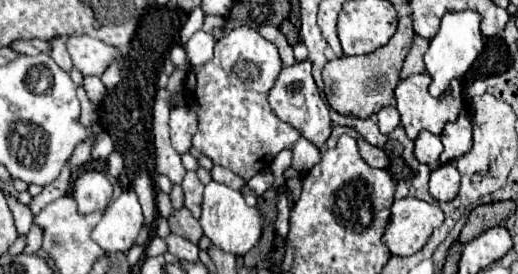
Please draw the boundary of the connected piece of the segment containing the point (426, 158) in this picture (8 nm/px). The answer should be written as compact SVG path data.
M423 130L419 132L417 140L415 140L415 158L421 162L421 164L427 164L431 170L439 166L439 156L443 152L443 144L441 144L441 138Z

